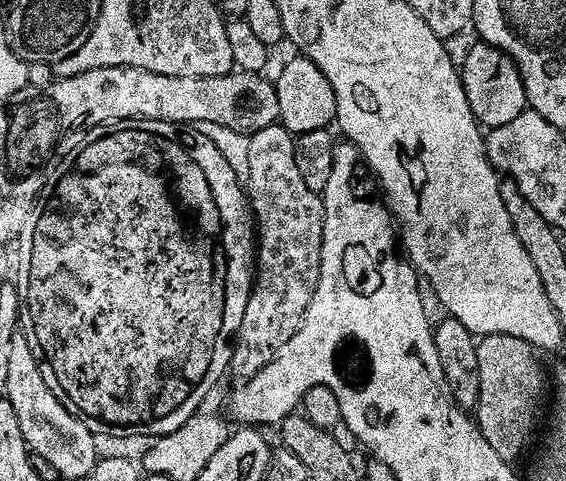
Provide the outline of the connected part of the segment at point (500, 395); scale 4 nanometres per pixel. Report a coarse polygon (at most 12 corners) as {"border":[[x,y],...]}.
{"border":[[477,343],[476,421],[505,462],[526,454],[546,398],[539,351]]}

